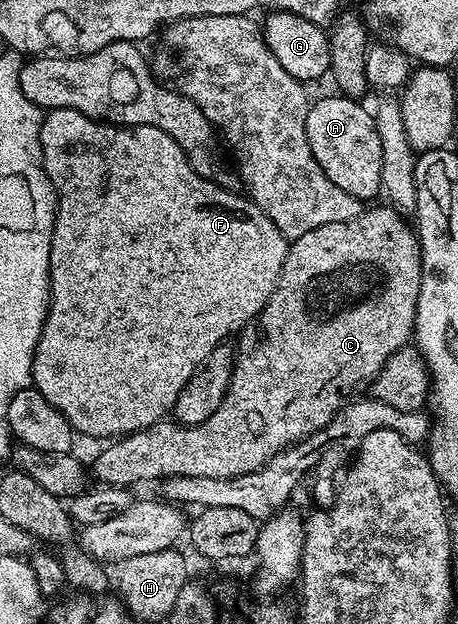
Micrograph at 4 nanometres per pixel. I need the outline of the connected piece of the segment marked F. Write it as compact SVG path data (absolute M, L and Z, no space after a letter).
M52 108L41 122L39 141L43 169L55 191L55 225L49 250L51 305L47 308L41 338L37 342L31 382L38 392L45 394L45 402L53 405L78 435L80 432L83 436L122 438L164 419L174 409L177 394L185 390L189 378L193 378L196 370L207 363L211 351L242 332L265 306L265 302L269 302L269 294L273 294L277 278L285 266L289 241L246 195L238 196L238 191L223 188L197 174L181 146L177 146L177 142L173 142L165 130L152 124L116 126L89 118L77 110Z

